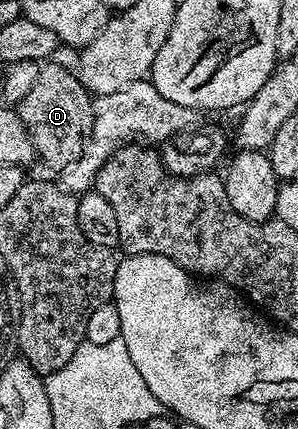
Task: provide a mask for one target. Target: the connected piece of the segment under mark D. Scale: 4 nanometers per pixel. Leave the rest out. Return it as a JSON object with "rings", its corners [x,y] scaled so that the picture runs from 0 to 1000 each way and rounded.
{"rings":[[[181,145],[131,154],[121,198],[107,198],[94,226],[60,240],[54,256],[94,301],[124,368],[205,403],[289,352],[315,298],[315,231],[238,159],[232,166]]]}

